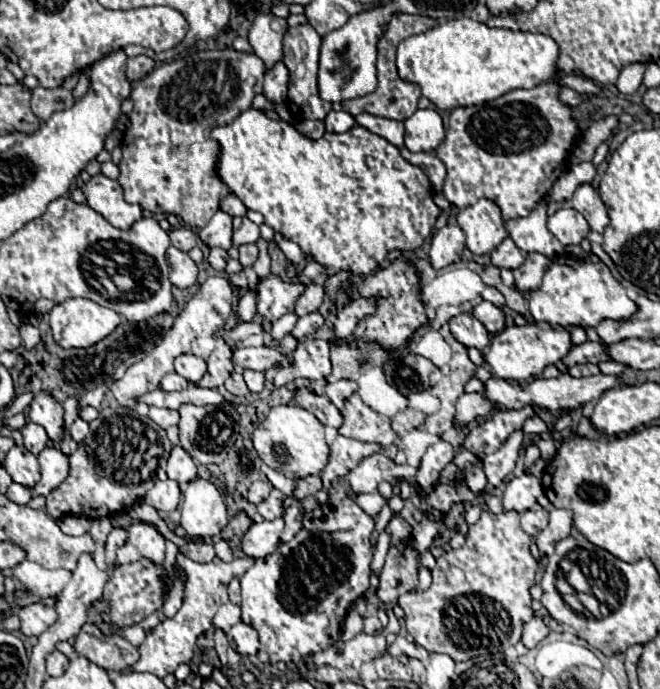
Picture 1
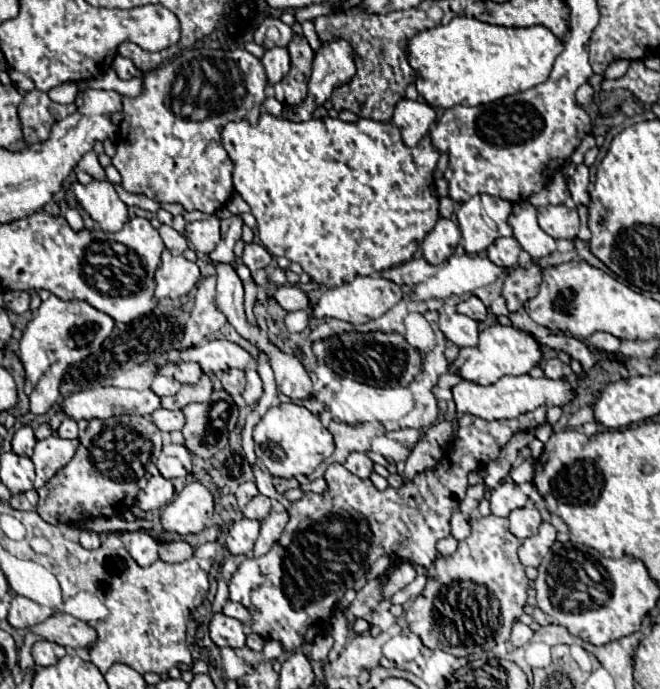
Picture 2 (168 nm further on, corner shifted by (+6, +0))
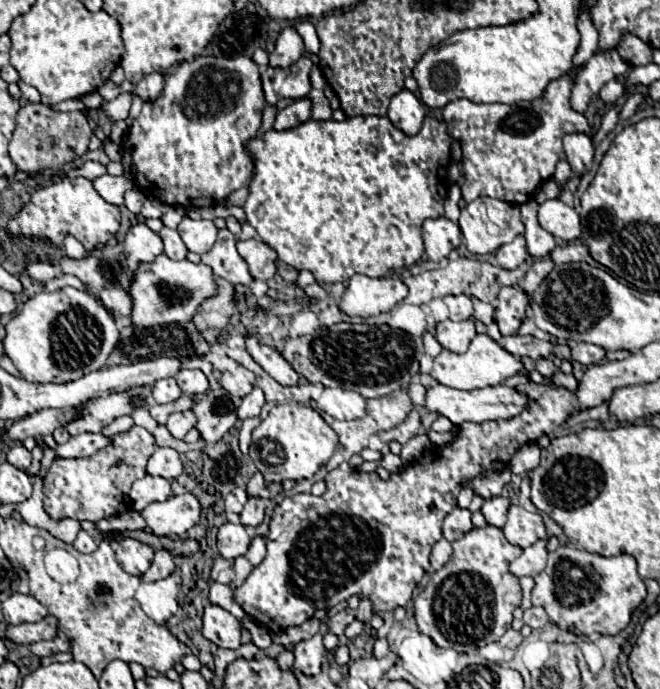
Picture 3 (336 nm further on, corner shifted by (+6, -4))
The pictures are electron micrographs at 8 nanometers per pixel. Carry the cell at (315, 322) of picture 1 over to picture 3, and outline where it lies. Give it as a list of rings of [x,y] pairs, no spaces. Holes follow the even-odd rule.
[[[355,274],[339,300],[339,310],[347,316],[379,316],[389,312],[407,296],[407,286],[399,278],[369,278]]]

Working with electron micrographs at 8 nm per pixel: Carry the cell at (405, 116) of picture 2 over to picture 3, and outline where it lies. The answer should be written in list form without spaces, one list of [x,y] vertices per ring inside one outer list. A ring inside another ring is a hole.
[[[409,90],[395,94],[389,104],[389,120],[407,136],[415,136],[421,130],[425,116],[427,110],[423,102]]]

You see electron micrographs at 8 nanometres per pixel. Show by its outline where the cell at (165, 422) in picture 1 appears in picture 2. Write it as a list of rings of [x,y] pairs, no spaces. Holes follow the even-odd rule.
[[[159,408],[153,414],[153,422],[161,432],[173,432],[173,430],[181,430],[185,424],[185,416],[181,410],[165,410]]]

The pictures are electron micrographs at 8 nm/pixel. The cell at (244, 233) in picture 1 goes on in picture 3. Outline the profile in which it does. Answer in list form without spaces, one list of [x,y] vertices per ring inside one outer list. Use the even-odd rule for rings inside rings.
[[[227,228],[219,230],[217,242],[209,252],[201,254],[201,262],[207,264],[215,276],[229,280],[233,286],[247,286],[253,280],[247,262],[237,252],[237,238]]]

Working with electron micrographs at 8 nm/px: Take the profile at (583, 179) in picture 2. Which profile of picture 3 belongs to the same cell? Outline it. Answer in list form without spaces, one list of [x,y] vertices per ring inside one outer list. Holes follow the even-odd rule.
[[[567,134],[563,138],[565,156],[575,178],[581,178],[591,170],[593,164],[593,144],[587,134]]]

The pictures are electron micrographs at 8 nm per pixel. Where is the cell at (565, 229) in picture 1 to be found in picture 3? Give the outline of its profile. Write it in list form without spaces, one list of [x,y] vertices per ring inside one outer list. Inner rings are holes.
[[[559,198],[545,200],[539,206],[537,218],[539,218],[541,228],[545,228],[555,238],[561,238],[563,242],[571,242],[581,236],[579,214],[565,202],[561,202]]]

